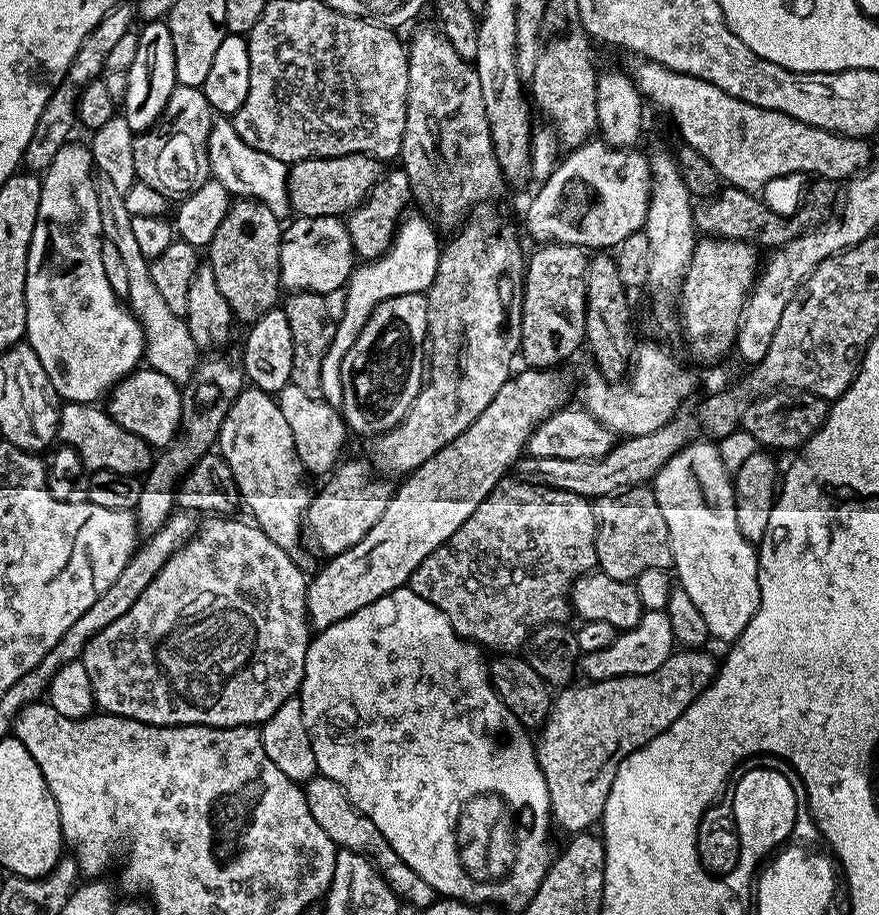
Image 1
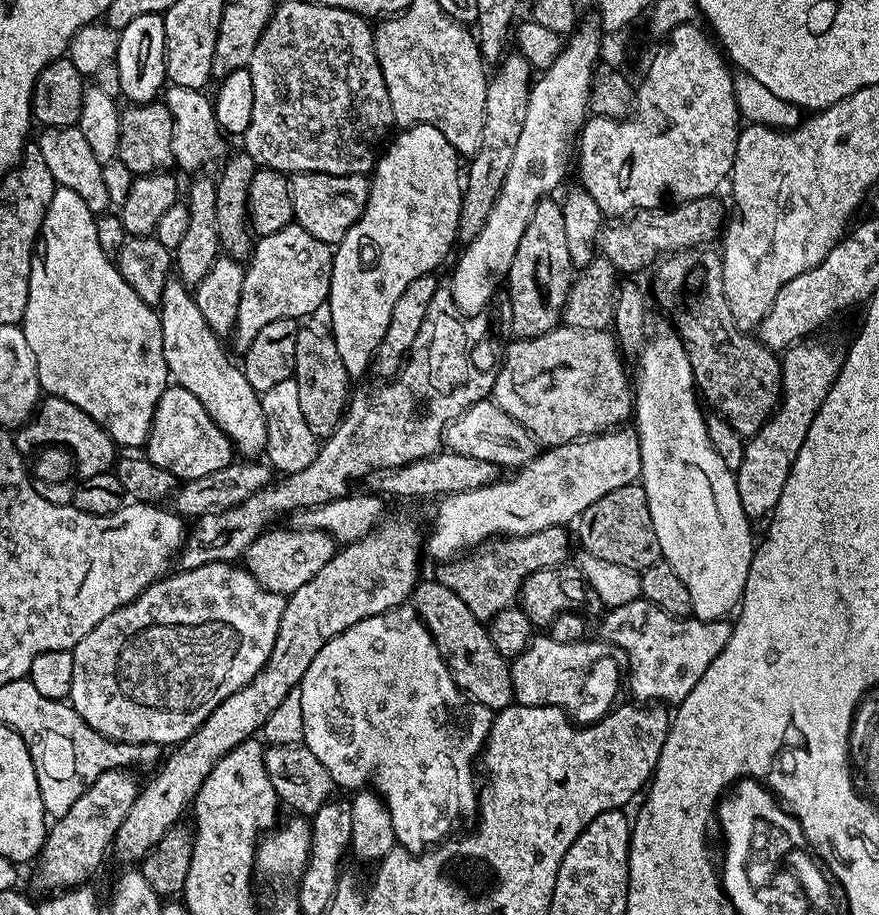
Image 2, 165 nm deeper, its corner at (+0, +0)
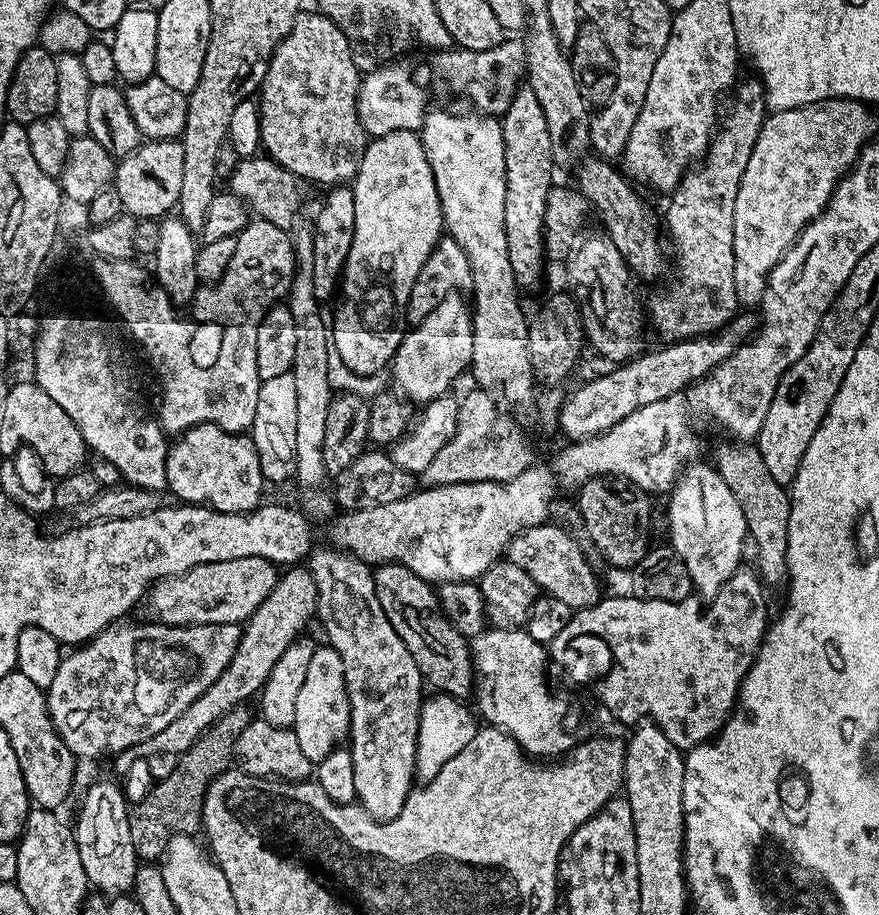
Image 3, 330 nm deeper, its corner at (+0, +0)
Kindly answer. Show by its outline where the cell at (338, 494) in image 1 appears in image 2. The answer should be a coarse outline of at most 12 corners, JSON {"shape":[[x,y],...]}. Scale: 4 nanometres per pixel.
{"shape":[[317,528],[264,531],[242,564],[266,590],[306,586],[338,551]]}

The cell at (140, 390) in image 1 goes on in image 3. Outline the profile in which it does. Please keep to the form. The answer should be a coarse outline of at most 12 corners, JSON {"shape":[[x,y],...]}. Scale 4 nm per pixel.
{"shape":[[195,424],[171,441],[167,491],[253,512],[265,499],[251,435]]}

